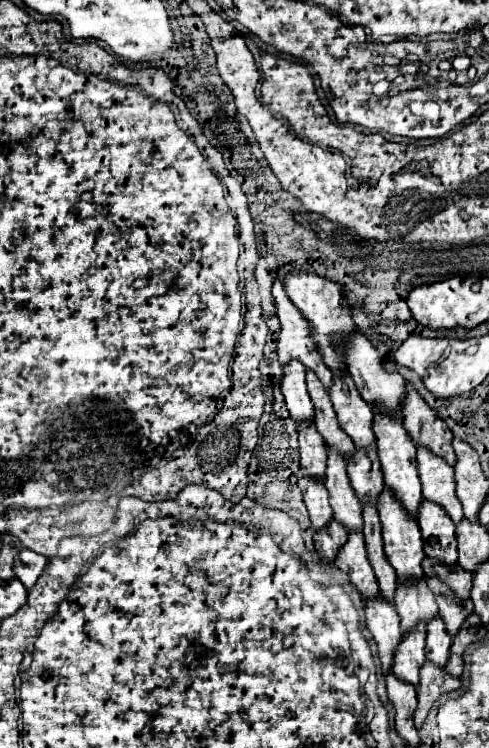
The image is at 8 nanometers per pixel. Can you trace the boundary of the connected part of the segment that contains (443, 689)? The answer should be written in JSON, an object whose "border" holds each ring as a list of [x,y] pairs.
{"border":[[[429,661],[421,667],[421,679],[417,687],[417,709],[415,709],[415,727],[421,729],[431,705],[445,693],[451,693],[461,687],[461,681],[449,675],[443,667],[435,667]]]}

